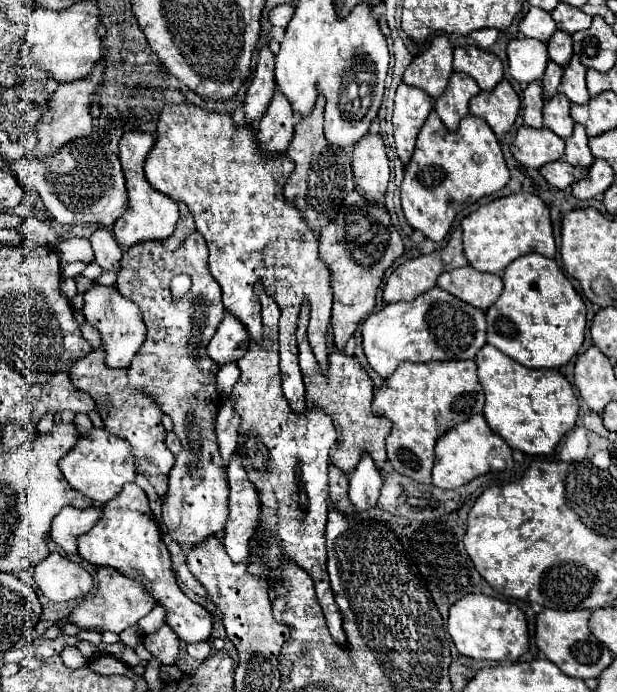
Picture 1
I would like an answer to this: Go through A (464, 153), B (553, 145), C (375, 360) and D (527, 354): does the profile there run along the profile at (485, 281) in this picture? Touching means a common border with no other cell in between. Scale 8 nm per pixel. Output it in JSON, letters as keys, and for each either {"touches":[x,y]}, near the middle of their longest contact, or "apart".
{"A":"apart","B":"apart","C":{"touches":[459,298]},"D":{"touches":[500,293]}}

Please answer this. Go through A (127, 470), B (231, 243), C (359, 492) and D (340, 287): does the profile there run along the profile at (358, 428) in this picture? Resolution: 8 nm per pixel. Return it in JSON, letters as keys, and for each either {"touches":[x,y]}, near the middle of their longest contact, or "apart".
{"A":"apart","B":{"touches":[310,348]},"C":{"touches":[371,461]},"D":{"touches":[335,348]}}

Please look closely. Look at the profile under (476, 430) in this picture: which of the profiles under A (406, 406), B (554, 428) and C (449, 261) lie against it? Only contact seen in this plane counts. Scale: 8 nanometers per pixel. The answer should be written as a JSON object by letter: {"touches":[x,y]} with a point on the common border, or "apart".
{"A":{"touches":[440,437]},"B":{"touches":[495,432]},"C":"apart"}

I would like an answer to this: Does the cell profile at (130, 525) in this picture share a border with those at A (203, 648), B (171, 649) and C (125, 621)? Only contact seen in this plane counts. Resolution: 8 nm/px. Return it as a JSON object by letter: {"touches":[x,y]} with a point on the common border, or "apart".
{"A":{"touches":[198,642]},"B":{"touches":[172,631]},"C":{"touches":[132,580]}}

